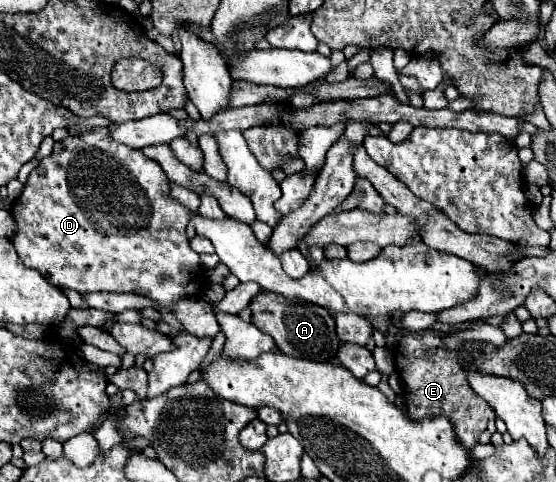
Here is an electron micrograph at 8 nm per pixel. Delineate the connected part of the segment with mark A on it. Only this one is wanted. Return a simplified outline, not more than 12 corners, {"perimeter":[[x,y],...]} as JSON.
{"perimeter":[[260,292],[252,322],[276,348],[330,362],[340,348],[322,306]]}

